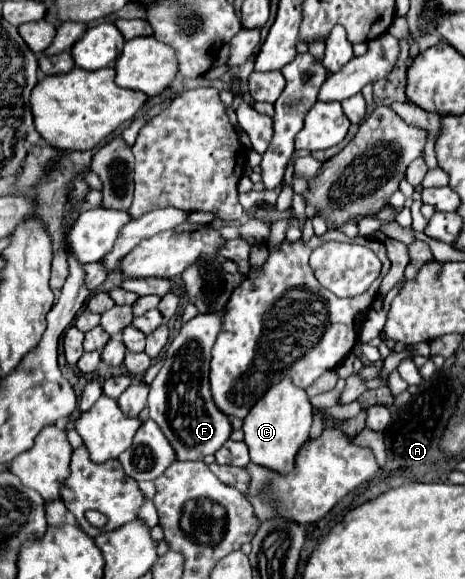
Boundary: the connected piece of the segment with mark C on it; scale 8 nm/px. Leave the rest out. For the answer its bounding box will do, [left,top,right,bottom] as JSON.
[243,377,313,473]

